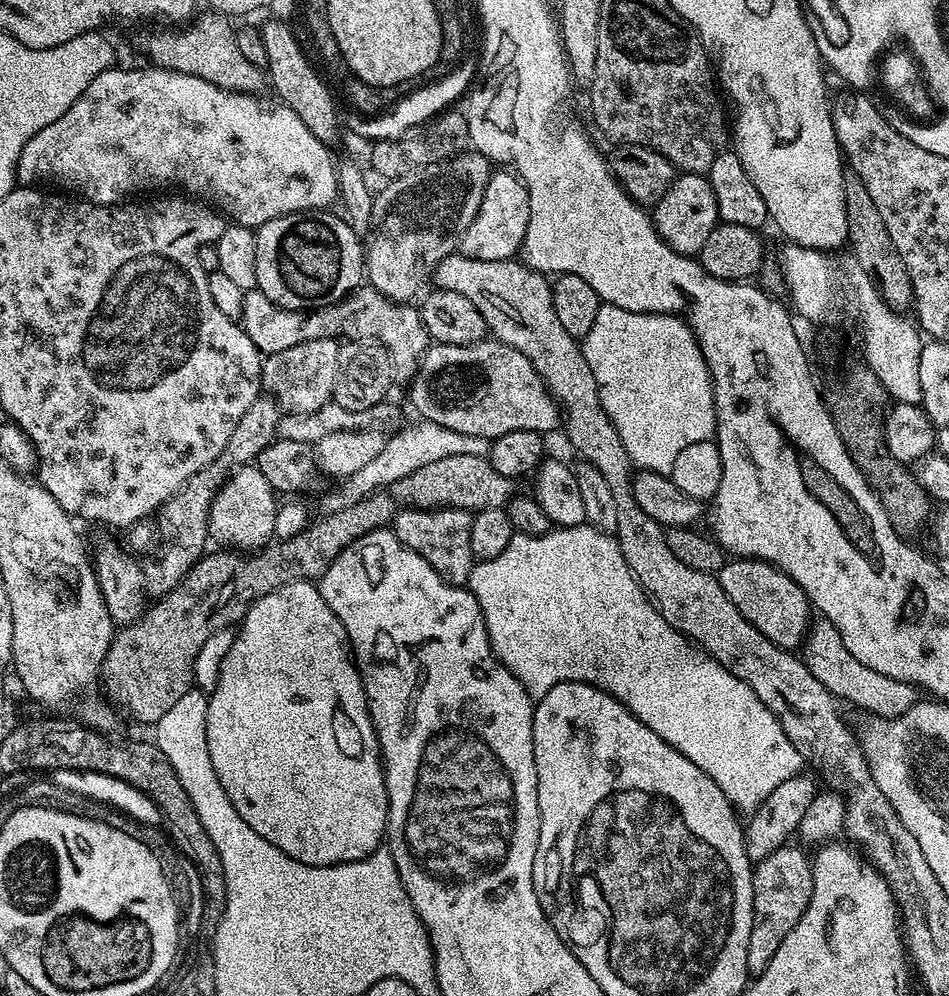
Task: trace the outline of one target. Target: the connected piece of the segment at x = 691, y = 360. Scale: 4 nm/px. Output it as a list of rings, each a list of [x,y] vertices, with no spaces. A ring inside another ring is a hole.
[[[601,303],[598,318],[594,318],[590,334],[584,336],[582,347],[594,374],[602,406],[614,422],[618,438],[622,438],[622,446],[626,446],[626,454],[637,469],[671,476],[674,458],[678,458],[690,442],[715,437],[716,396],[712,393],[712,375],[687,319],[666,312],[631,312]]]

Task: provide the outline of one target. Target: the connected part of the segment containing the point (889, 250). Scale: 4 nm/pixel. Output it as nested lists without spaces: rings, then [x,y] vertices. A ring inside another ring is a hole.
[[[851,170],[844,173],[844,197],[846,198],[848,244],[856,255],[855,263],[875,282],[878,294],[886,302],[886,306],[901,314],[907,313],[913,307],[910,274],[906,274],[902,254],[898,254],[897,248],[894,247],[894,242],[886,231],[886,222],[882,222],[882,214],[874,198],[870,198],[862,178],[858,178],[858,174]]]

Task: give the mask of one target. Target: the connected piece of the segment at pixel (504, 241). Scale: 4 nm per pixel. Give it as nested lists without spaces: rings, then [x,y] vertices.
[[[512,170],[493,171],[492,177],[484,187],[484,197],[480,212],[470,222],[470,226],[460,236],[459,255],[478,258],[479,260],[510,260],[521,251],[526,234],[526,226],[530,222],[530,202],[528,201],[528,188],[524,181]]]

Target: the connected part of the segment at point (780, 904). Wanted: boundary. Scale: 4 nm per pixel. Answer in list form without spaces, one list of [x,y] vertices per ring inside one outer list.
[[[785,846],[774,850],[769,857],[755,865],[754,882],[754,922],[750,930],[750,950],[746,954],[748,971],[753,977],[760,976],[770,966],[770,958],[782,946],[782,938],[798,926],[798,918],[810,906],[812,893],[812,862],[803,847]]]

